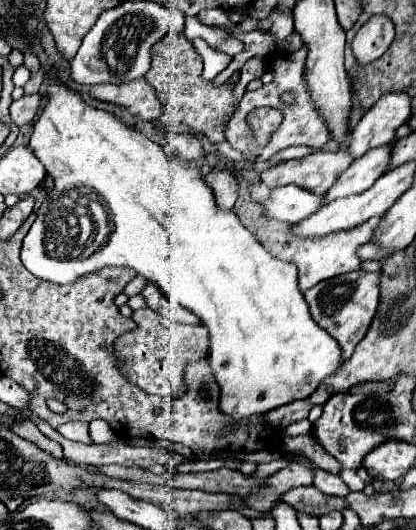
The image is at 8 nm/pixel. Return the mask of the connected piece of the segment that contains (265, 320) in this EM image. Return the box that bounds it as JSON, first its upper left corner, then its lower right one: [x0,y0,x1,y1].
[22,76,342,420]

